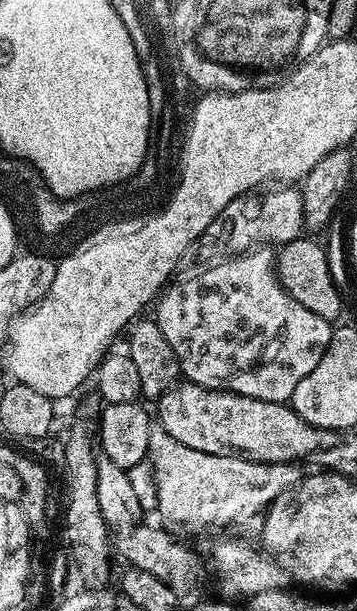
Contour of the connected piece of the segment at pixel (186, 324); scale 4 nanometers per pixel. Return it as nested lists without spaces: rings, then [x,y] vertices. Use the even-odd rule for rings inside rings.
[[[270,245],[219,259],[206,265],[199,275],[190,275],[179,283],[171,282],[159,294],[157,307],[156,322],[160,333],[164,333],[164,341],[172,345],[179,372],[189,382],[273,403],[290,400],[296,385],[300,385],[316,365],[320,365],[320,357],[324,357],[324,349],[328,349],[332,330],[331,320],[312,313],[312,309],[304,309],[300,301],[284,290],[278,280],[276,251]]]

